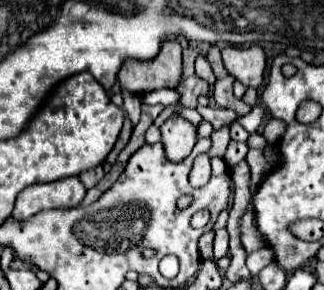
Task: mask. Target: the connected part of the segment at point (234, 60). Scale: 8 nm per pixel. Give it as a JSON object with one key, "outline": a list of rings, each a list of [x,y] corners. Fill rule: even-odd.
{"outline":[[[253,44],[249,48],[239,46],[227,46],[221,50],[223,64],[229,74],[233,74],[243,86],[259,88],[265,78],[265,66],[267,58],[261,46]]]}

